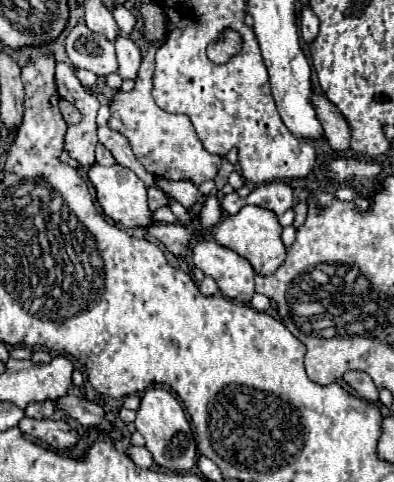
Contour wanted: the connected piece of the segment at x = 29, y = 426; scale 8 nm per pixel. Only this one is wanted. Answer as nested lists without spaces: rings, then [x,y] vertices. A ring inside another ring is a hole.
[[[22,418],[18,428],[32,436],[38,438],[42,442],[46,442],[48,446],[56,448],[56,450],[64,450],[70,448],[72,444],[76,444],[78,436],[76,432],[64,422],[64,420],[34,420],[34,418]]]

